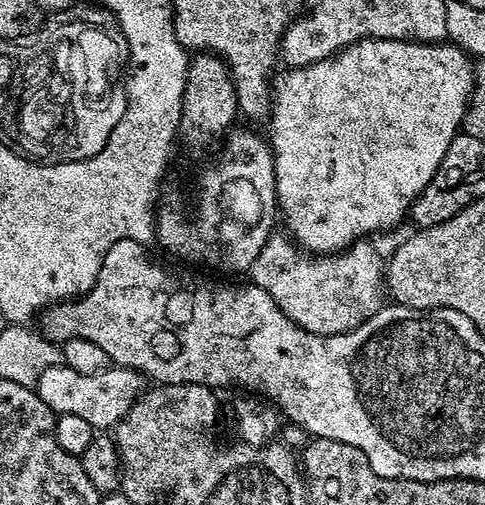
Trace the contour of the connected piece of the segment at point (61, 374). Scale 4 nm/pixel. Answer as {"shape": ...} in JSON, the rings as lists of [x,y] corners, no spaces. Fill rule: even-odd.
{"shape":[[[62,364],[43,371],[35,384],[35,389],[43,404],[51,407],[54,415],[80,416],[81,419],[87,420],[87,424],[105,432],[116,427],[133,407],[143,390],[141,382],[143,383],[142,375],[125,366],[113,366],[95,376],[83,376],[75,372],[75,368]]]}

